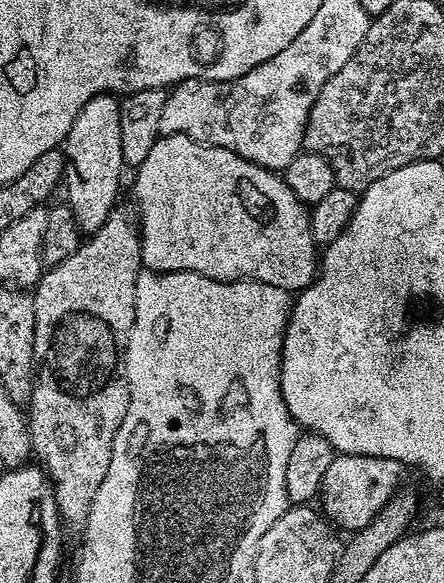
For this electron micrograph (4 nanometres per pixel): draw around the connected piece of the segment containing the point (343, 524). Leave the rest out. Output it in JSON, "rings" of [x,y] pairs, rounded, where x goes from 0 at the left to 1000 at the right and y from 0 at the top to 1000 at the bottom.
{"rings":[[[804,777],[759,780],[734,806],[734,822],[725,822],[716,847],[716,859],[730,864],[727,885],[768,909],[800,911],[824,906],[851,883],[851,877],[869,870],[876,856],[894,851],[899,839],[892,837],[899,835],[910,811],[912,799],[887,787],[818,784]]]}

